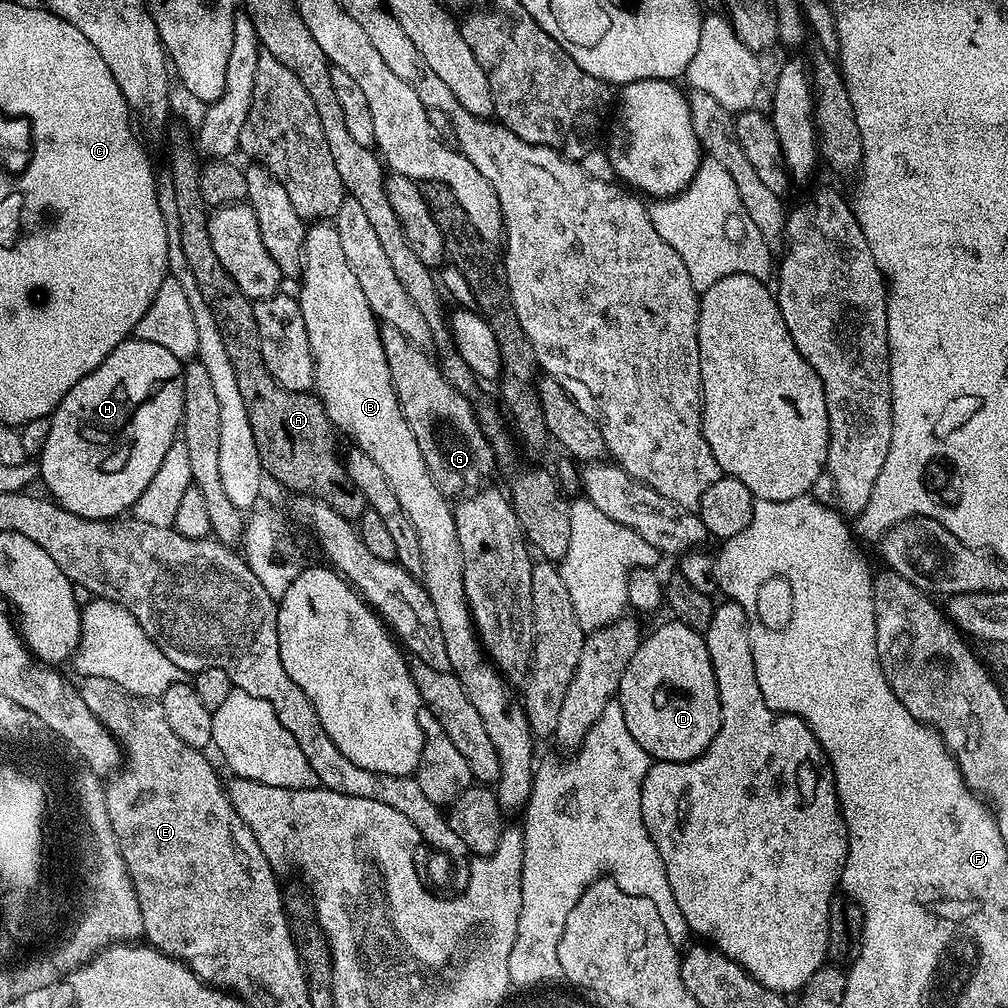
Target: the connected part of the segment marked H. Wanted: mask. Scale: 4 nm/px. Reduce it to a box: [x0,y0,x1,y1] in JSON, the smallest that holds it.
[38,338,184,520]

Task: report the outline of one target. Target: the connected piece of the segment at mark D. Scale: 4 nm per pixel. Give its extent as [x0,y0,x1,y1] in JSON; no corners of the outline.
[618,622,720,764]

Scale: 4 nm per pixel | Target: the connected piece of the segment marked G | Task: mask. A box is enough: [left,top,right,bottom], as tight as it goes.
[380,324,498,498]

